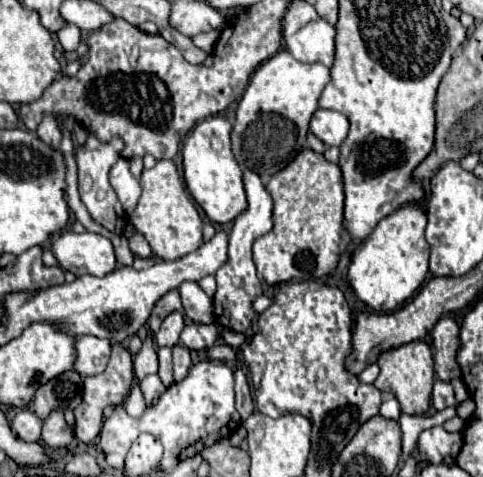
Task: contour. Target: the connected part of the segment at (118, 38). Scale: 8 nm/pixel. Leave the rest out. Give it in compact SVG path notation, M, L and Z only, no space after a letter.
M113 19L105 23L101 29L91 33L85 43L89 45L89 59L87 63L73 75L63 75L55 79L43 93L41 101L33 101L29 105L21 105L17 115L19 121L29 129L35 131L41 123L43 115L53 117L69 117L73 115L75 121L89 129L101 143L111 141L113 137L123 139L125 147L121 157L143 157L147 153L155 155L157 159L173 159L179 151L181 135L189 133L189 129L197 123L197 119L205 119L209 115L217 115L229 103L243 95L251 73L261 65L265 59L273 57L281 47L281 33L239 33L239 37L219 37L219 43L213 49L213 65L191 65L183 59L179 49L165 41L161 35L149 35L141 29L129 25L123 19Z

